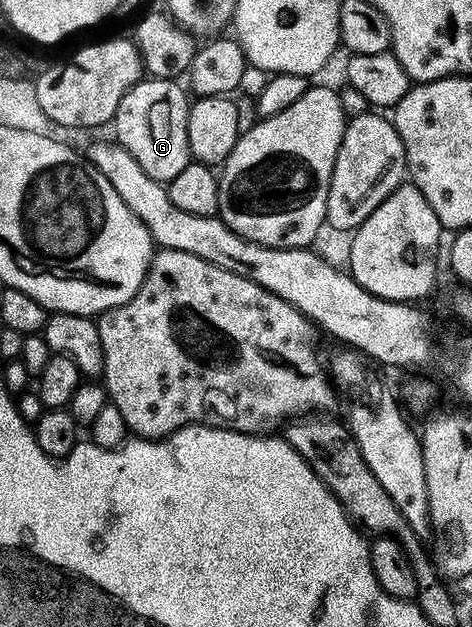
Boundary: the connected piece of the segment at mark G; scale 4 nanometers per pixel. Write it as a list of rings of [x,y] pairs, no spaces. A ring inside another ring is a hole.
[[[142,78],[135,87],[127,90],[127,94],[123,94],[123,102],[119,102],[117,115],[111,121],[111,128],[117,131],[116,143],[122,144],[131,158],[151,174],[151,178],[162,182],[175,178],[175,174],[191,162],[187,142],[191,100],[186,89],[182,88],[173,78]]]

